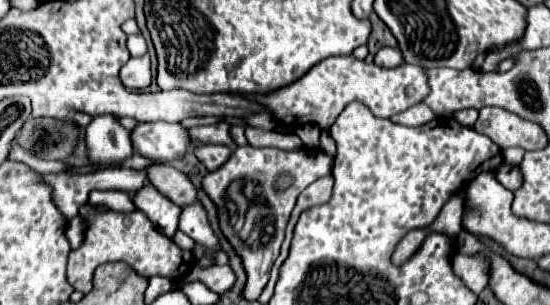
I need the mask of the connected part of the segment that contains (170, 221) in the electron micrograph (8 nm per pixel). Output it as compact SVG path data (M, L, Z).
M146 184L138 192L134 192L132 202L150 218L158 232L162 232L168 238L174 236L174 232L178 230L178 216L182 212L180 206L176 206L170 198L160 194L152 184Z

